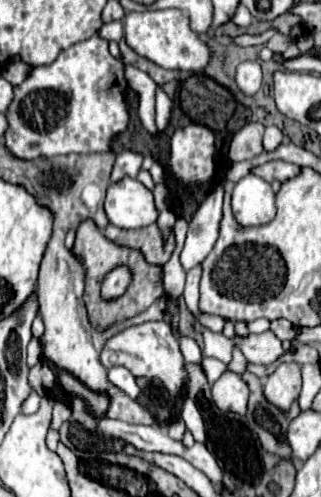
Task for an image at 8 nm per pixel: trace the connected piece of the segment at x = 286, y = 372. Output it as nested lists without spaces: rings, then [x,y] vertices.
[[[284,362],[266,378],[264,396],[276,408],[288,412],[292,402],[298,402],[300,388],[302,388],[300,366],[296,362]]]

